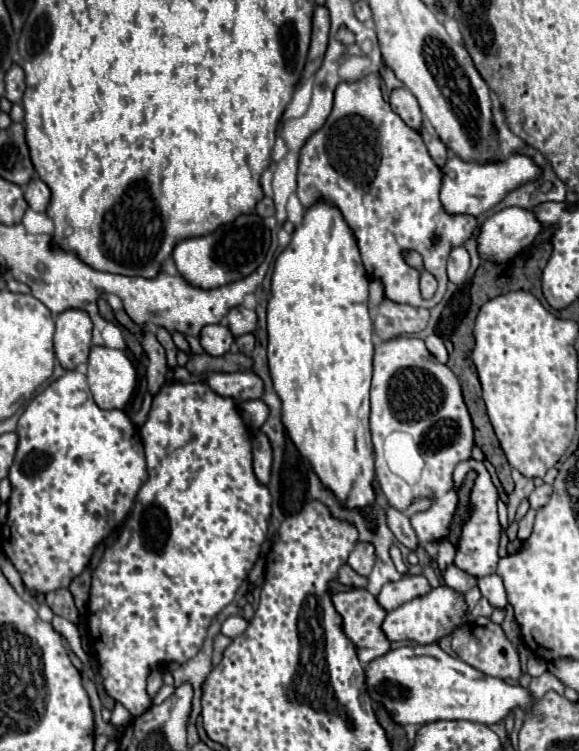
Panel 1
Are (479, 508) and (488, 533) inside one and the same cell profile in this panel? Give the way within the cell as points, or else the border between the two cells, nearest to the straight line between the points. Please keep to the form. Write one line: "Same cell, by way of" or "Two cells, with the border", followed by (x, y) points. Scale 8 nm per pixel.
Same cell, by way of (491, 526)

